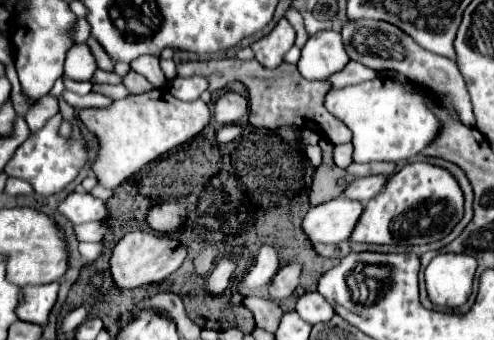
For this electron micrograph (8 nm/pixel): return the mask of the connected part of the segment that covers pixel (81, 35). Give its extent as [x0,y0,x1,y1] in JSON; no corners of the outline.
[73,19,91,43]

